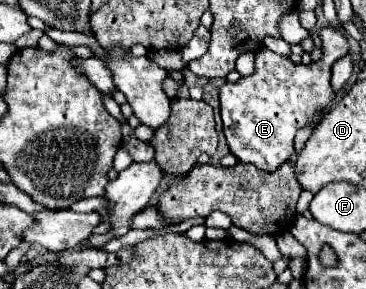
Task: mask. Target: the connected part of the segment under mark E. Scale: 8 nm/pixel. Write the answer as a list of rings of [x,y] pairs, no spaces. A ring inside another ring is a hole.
[[[327,26],[321,30],[321,42],[323,42],[323,58],[319,62],[311,62],[309,66],[305,64],[291,64],[285,56],[279,56],[267,48],[259,48],[255,54],[255,74],[247,78],[239,78],[239,82],[229,84],[225,82],[219,90],[219,100],[221,100],[221,118],[223,118],[223,132],[229,144],[229,150],[233,156],[239,158],[239,162],[253,164],[265,172],[277,170],[283,162],[287,162],[295,148],[293,148],[293,138],[299,128],[303,128],[313,112],[321,106],[327,106],[333,98],[335,92],[329,84],[331,78],[331,68],[333,64],[349,52],[349,42],[347,36],[333,26]]]

